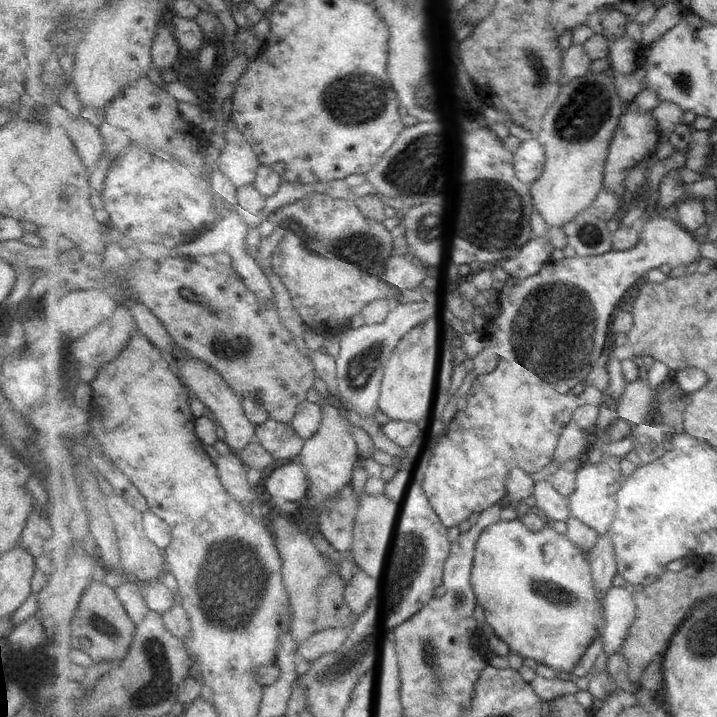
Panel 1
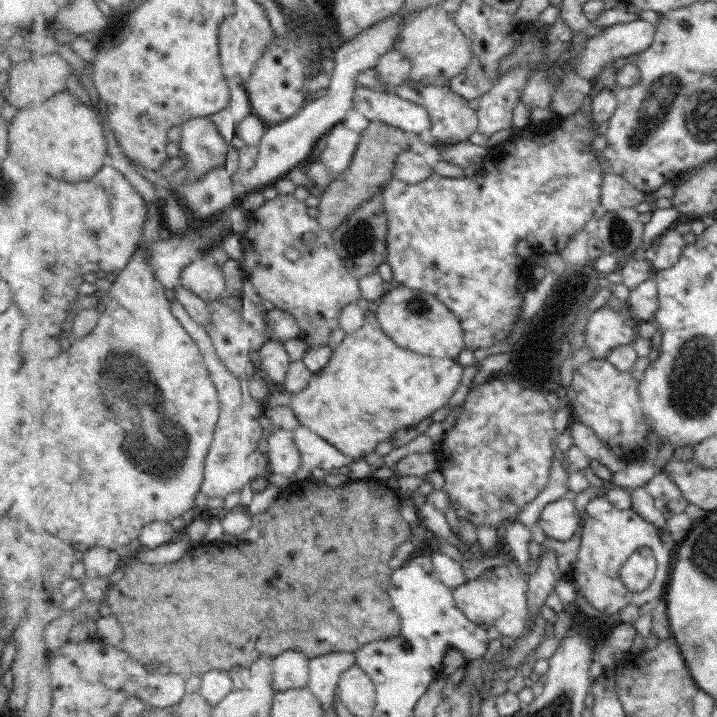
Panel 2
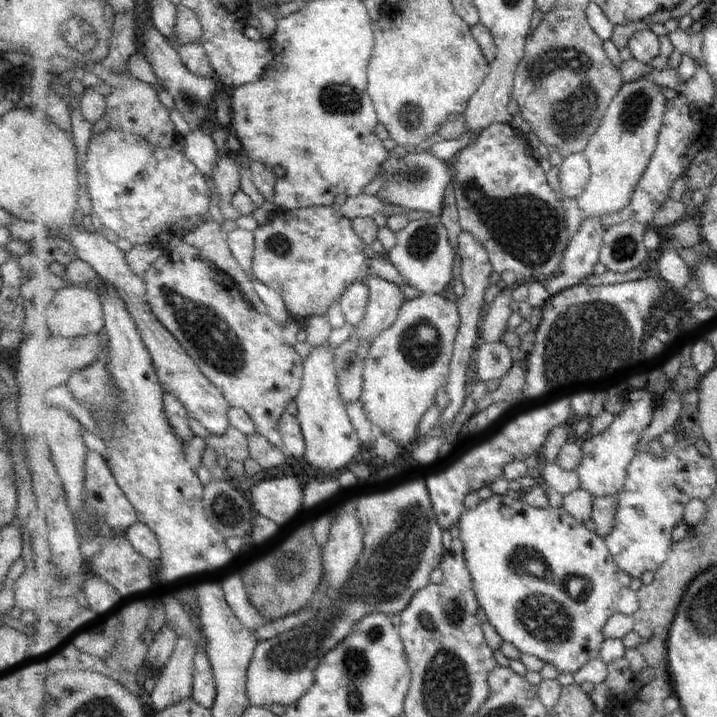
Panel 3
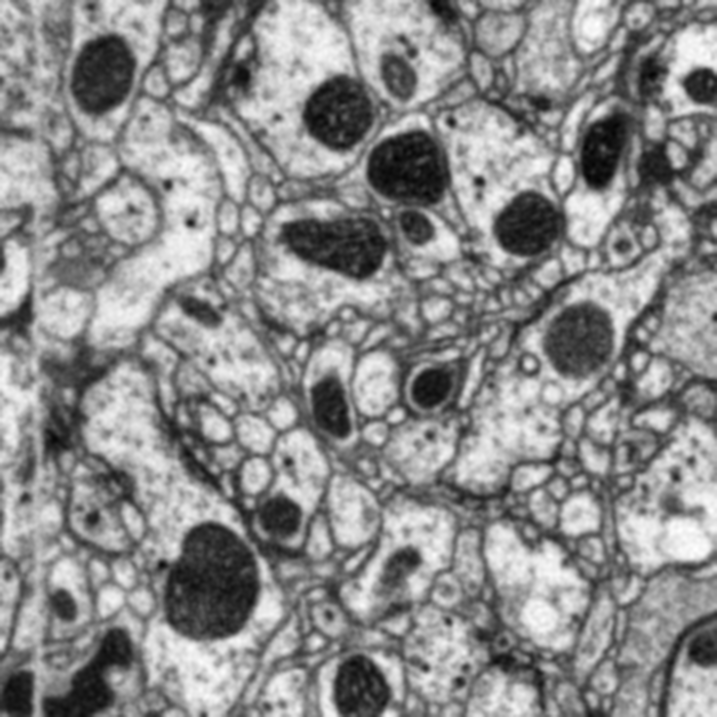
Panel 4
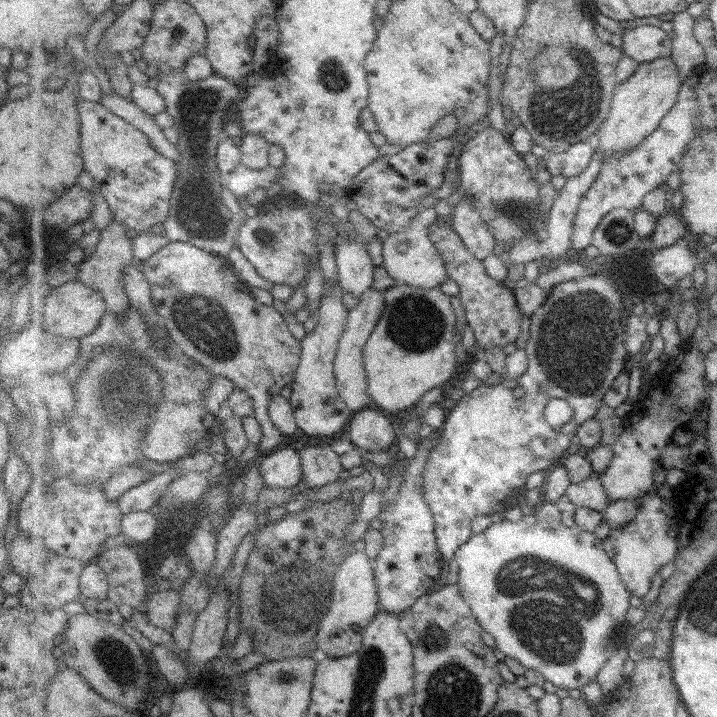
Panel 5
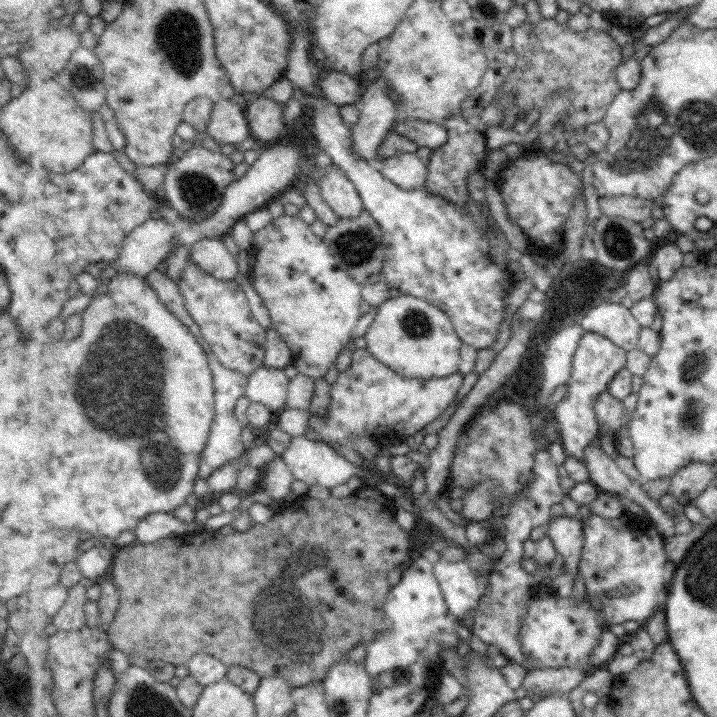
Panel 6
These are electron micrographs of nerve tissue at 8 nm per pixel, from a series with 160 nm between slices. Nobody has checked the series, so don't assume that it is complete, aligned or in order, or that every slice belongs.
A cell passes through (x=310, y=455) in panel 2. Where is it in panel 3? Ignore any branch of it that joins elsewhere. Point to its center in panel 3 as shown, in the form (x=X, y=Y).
(x=281, y=501)

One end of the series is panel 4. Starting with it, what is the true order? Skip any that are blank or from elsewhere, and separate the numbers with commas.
4, 1, 3, 5, 6, 2

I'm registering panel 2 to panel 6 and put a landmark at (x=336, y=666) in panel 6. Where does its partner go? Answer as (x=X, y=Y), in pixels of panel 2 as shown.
(x=336, y=652)

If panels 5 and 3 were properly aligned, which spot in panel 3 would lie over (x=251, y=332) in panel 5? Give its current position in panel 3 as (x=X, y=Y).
(x=256, y=343)

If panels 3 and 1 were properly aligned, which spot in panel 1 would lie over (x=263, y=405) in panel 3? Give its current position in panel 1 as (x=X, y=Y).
(x=280, y=397)

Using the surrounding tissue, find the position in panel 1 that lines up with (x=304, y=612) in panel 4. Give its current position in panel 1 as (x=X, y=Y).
(x=327, y=618)

